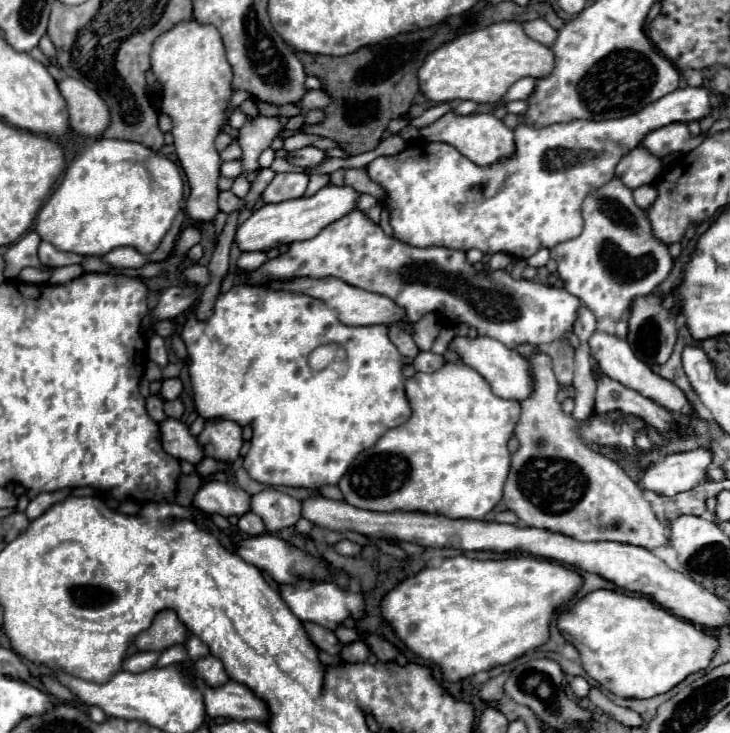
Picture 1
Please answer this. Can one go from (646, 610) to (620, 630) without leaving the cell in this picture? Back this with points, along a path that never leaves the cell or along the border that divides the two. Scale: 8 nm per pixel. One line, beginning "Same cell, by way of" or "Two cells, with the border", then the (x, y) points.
Same cell, by way of (634, 616)

